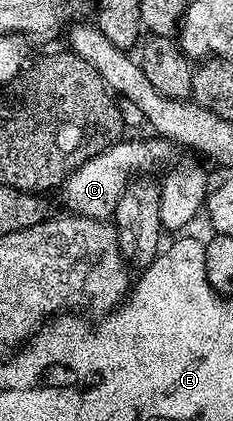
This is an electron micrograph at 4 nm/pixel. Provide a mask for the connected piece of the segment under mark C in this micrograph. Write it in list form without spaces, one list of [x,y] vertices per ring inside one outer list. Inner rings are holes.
[[[162,138],[127,139],[120,139],[119,143],[111,144],[101,154],[90,156],[80,168],[67,175],[61,185],[61,193],[63,192],[63,200],[67,203],[68,213],[110,221],[114,217],[117,202],[133,179],[133,174],[155,174],[151,172],[159,171],[162,173],[172,163],[170,160],[174,158],[175,152],[177,153],[176,145]]]

